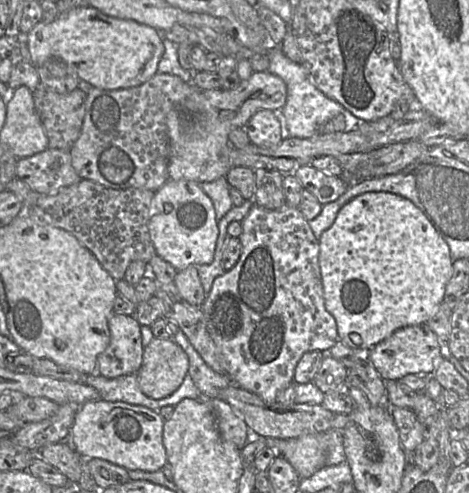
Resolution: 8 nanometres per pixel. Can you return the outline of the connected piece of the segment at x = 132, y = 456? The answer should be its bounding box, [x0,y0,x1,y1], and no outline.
[68,401,168,472]

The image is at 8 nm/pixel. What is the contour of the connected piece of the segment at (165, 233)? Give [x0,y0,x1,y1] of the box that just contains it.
[148,179,219,271]

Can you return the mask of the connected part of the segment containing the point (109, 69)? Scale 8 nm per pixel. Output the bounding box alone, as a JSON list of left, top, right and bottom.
[23,6,165,90]

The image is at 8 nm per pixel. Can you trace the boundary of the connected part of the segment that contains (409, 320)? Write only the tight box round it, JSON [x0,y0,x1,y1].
[319,192,453,352]

